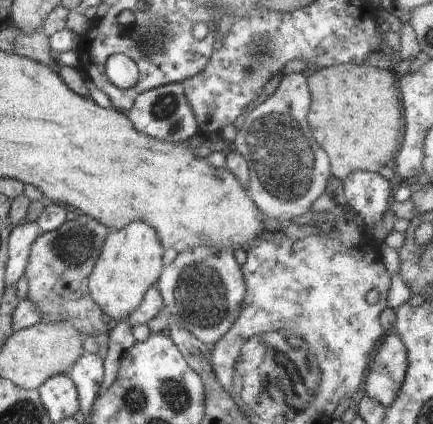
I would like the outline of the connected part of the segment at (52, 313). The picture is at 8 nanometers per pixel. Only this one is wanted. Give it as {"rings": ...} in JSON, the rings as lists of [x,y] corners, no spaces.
{"rings":[[[80,214],[73,220],[66,219],[60,228],[52,232],[41,233],[34,240],[34,244],[30,247],[30,256],[25,270],[26,280],[28,280],[27,299],[38,308],[38,312],[42,316],[42,323],[70,322],[83,336],[98,336],[108,331],[107,324],[102,318],[103,312],[99,306],[96,306],[89,291],[89,276],[102,252],[108,231],[95,218]]]}

